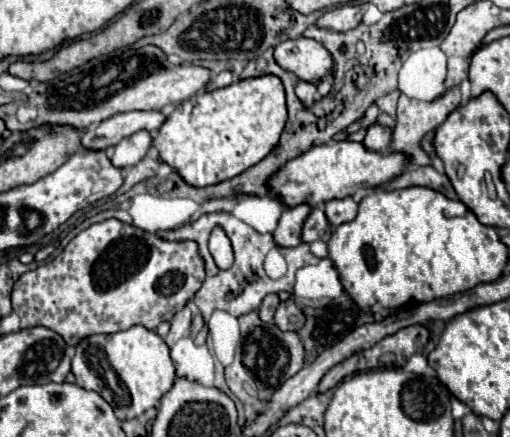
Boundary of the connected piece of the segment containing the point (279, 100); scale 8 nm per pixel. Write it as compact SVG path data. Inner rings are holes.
M263 74L185 100L163 122L153 144L165 164L173 166L187 184L201 188L229 180L263 160L279 142L285 122L283 84L277 76Z

